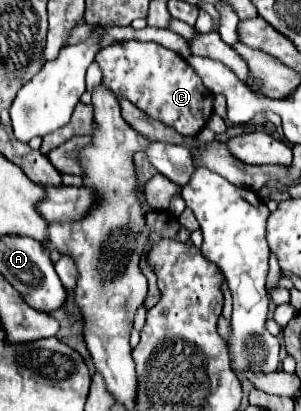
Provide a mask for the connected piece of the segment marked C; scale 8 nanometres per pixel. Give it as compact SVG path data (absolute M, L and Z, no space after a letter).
M136 39L118 41L100 49L96 63L104 73L102 83L114 95L126 97L150 119L172 127L182 137L196 137L212 115L214 95L210 89L202 85L184 57L158 43L142 43Z

